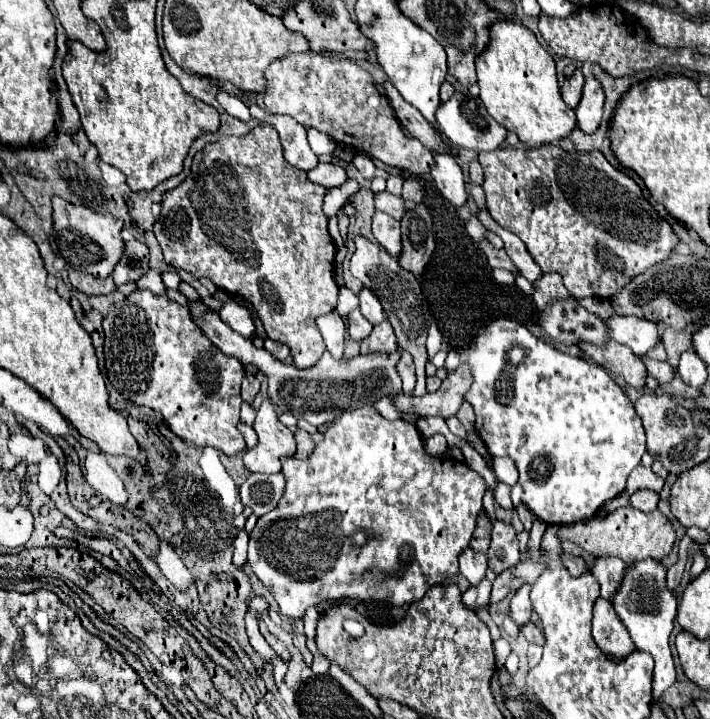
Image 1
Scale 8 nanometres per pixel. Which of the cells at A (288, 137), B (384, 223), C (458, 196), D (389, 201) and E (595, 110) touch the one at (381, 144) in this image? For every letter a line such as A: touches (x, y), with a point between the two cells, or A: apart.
A: touches (289, 116)
B: apart
C: touches (434, 162)
D: apart
E: apart

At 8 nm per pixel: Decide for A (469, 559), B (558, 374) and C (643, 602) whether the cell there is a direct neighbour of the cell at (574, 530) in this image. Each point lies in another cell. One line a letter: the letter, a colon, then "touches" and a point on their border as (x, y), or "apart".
A: apart
B: touches (577, 521)
C: touches (646, 559)

